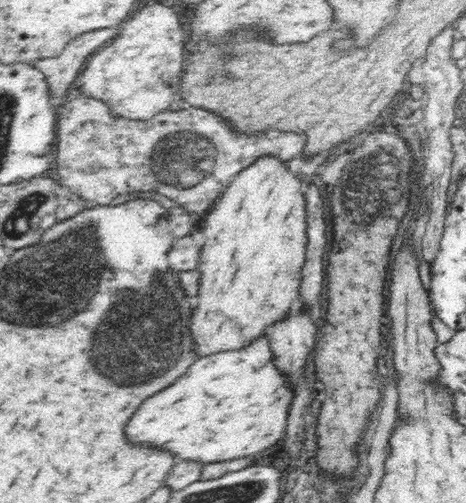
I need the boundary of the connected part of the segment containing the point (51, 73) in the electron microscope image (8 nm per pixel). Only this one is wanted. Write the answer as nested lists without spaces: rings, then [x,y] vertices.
[[[119,26],[114,29],[97,29],[96,31],[80,34],[70,40],[60,52],[60,57],[34,60],[31,64],[44,74],[52,105],[64,105],[66,103],[66,91],[72,91],[70,85],[84,69],[86,59],[98,49],[106,45],[120,33]]]

